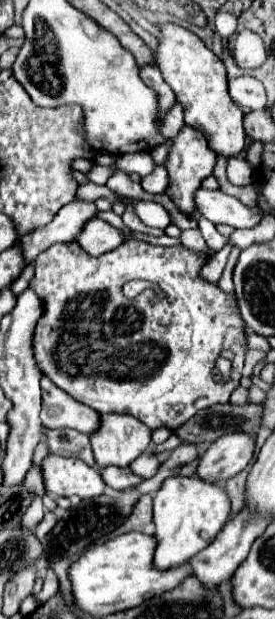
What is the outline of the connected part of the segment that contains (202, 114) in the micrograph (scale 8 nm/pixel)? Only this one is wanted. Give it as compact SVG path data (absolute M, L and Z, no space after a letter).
M173 23L159 25L159 45L155 51L155 65L159 67L165 83L173 89L185 111L185 123L205 135L209 147L223 155L233 157L245 149L243 113L227 93L227 73L223 61L205 47L205 43L189 29Z

